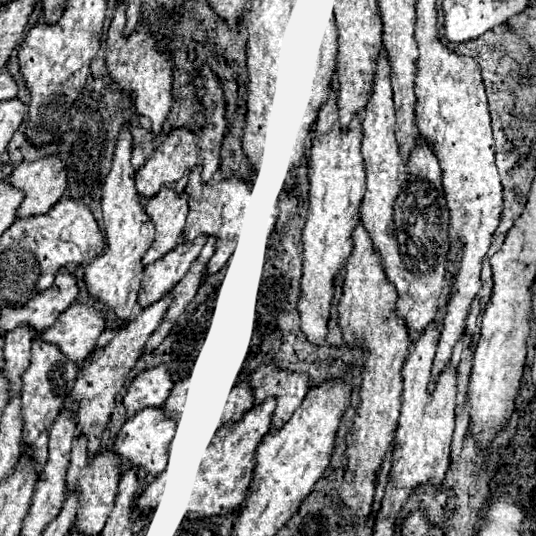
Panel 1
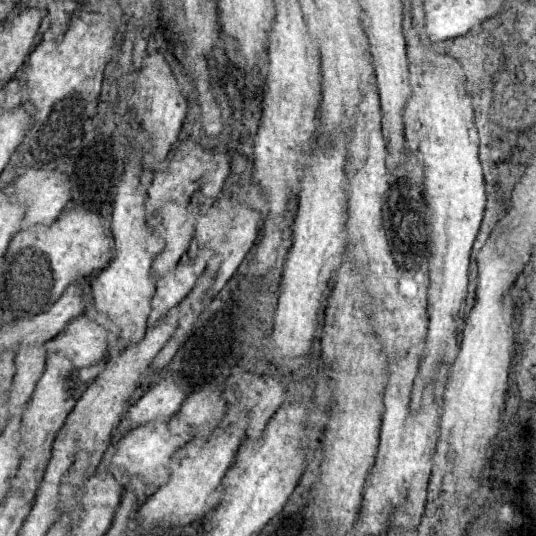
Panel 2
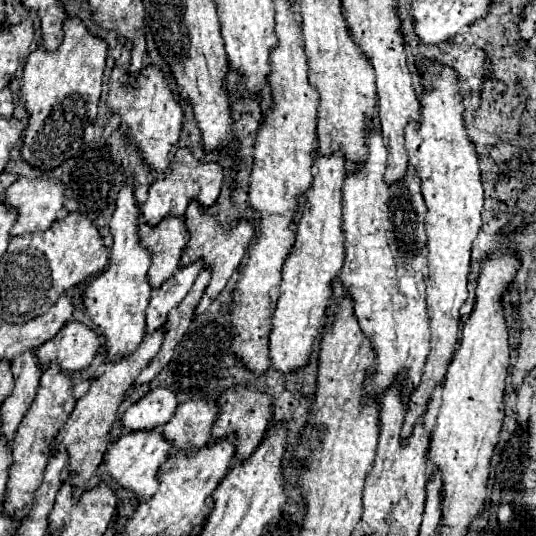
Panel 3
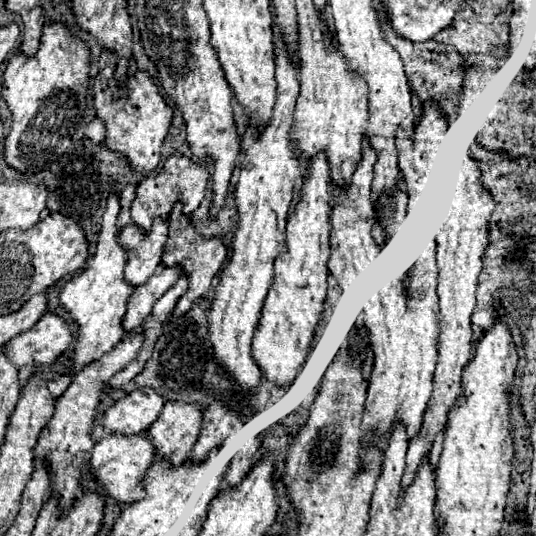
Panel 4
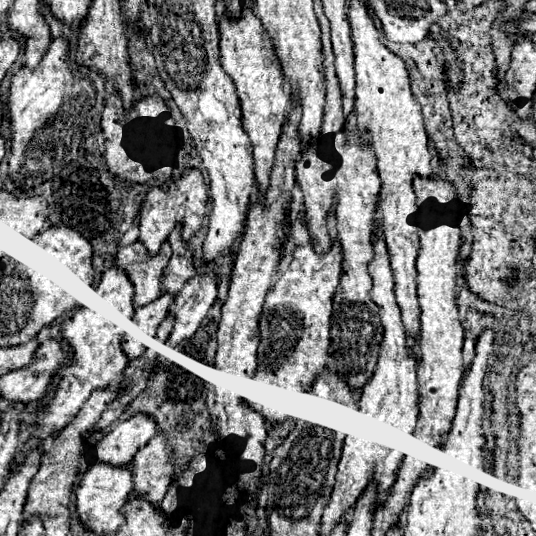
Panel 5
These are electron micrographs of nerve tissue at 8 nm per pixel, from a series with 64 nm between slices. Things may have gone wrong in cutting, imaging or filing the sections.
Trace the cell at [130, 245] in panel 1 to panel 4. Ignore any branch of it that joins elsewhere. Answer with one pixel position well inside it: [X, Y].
[96, 297]

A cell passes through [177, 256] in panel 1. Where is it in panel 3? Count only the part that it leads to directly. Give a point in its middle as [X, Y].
[172, 292]

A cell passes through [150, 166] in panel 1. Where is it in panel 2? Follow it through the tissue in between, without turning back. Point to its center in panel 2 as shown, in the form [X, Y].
[192, 169]

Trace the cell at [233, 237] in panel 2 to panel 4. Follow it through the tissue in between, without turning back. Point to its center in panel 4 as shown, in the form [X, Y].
[200, 259]

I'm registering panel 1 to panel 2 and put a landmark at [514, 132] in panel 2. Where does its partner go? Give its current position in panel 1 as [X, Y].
[529, 137]

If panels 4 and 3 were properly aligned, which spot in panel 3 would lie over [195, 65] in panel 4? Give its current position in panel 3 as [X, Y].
[201, 69]

